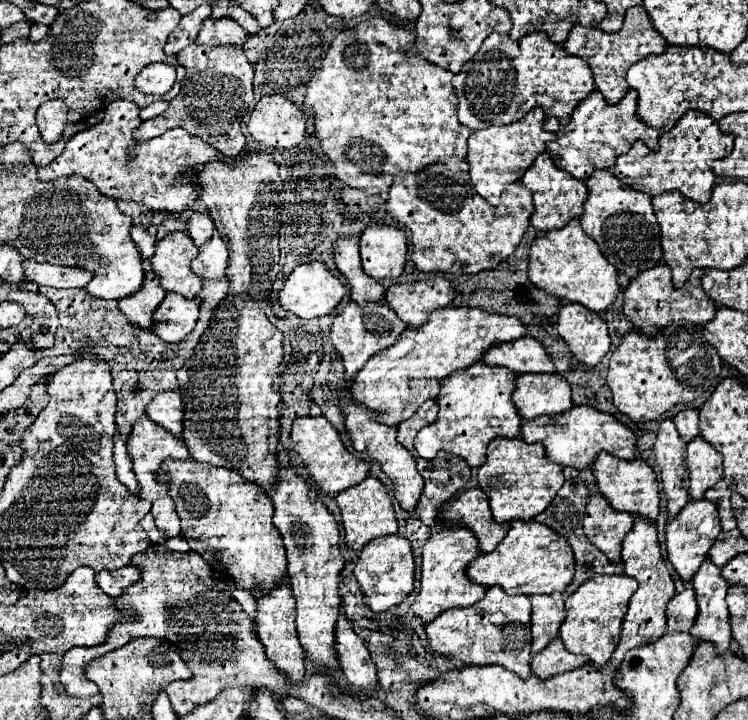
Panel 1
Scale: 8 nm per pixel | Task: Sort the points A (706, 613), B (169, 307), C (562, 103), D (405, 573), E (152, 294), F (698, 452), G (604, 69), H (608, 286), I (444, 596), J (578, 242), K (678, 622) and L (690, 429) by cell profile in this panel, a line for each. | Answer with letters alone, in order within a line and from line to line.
A
B
C
D
E
F
G
H J
I
K
L

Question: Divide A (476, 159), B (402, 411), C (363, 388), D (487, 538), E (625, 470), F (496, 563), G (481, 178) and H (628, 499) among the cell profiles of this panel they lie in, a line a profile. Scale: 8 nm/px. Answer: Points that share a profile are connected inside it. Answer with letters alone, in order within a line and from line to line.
A G
B C
D
E H
F

